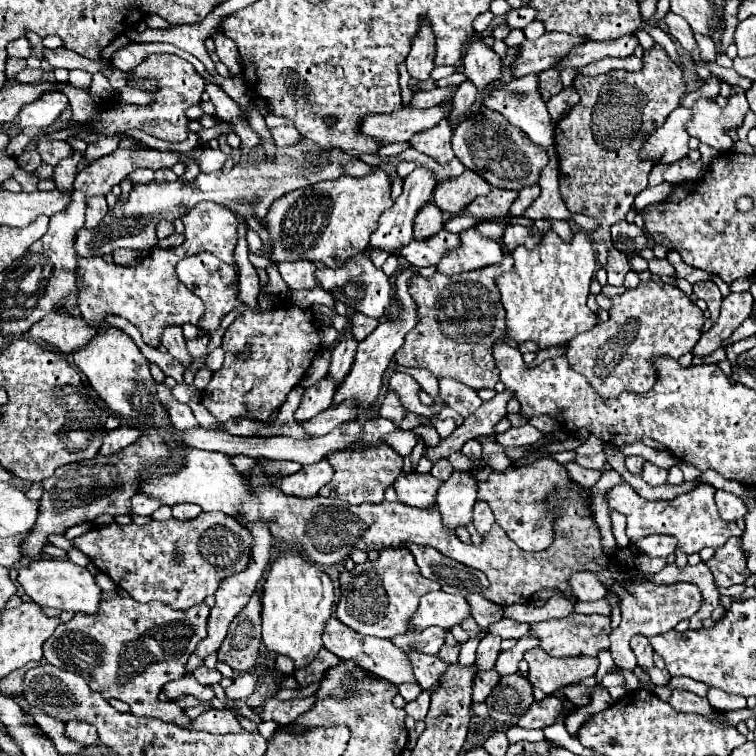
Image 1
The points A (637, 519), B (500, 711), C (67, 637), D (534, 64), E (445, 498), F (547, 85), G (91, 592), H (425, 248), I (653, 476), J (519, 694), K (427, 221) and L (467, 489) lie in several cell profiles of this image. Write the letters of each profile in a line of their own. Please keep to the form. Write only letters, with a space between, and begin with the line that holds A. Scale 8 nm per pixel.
A
B J
C
D
E L
F
G
H
I
K

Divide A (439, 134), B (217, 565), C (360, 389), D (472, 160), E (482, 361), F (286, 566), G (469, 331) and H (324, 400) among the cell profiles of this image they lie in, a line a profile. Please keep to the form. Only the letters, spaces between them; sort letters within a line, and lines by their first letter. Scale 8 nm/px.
A
B
C
D
E G
F
H

